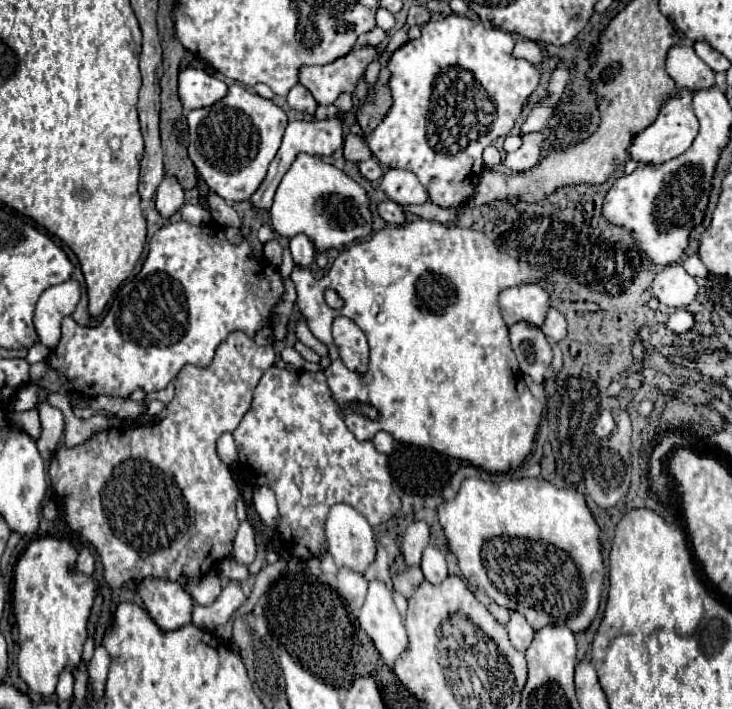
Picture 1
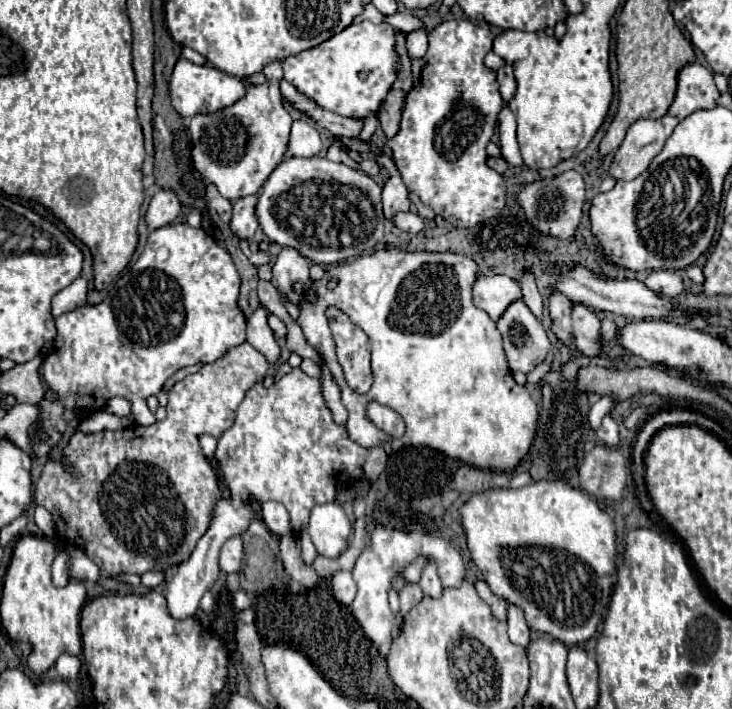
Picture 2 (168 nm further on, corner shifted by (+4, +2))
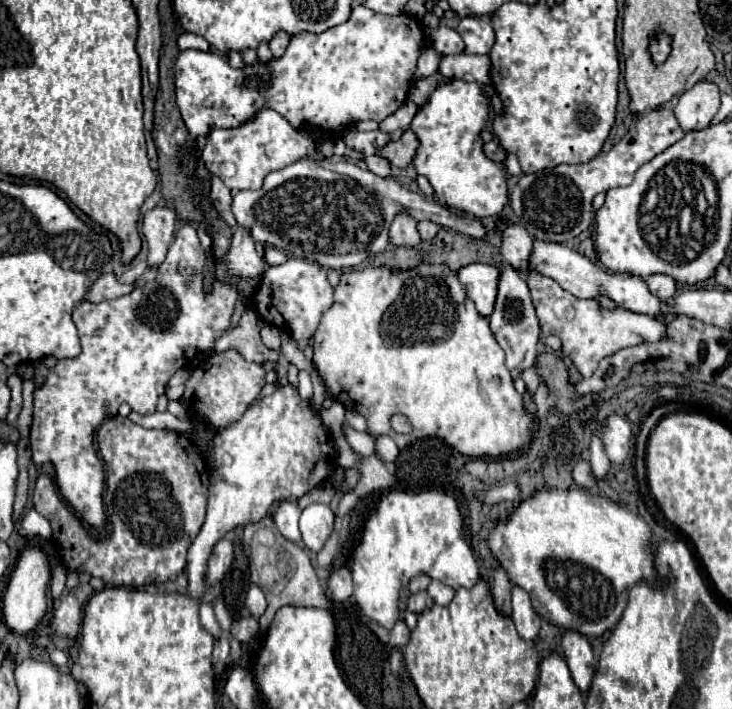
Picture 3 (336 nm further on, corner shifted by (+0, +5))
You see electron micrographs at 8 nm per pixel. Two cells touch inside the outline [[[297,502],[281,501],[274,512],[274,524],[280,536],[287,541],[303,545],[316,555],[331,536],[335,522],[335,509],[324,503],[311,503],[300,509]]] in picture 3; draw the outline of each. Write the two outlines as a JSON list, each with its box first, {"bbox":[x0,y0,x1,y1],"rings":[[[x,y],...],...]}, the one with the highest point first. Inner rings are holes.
[{"bbox":[273,501,302,545],"rings":[[[294,501],[279,502],[273,518],[282,538],[301,545],[302,540],[298,523],[302,510],[297,504]]]},{"bbox":[299,503,336,555],"rings":[[[311,503],[302,509],[299,518],[299,531],[301,533],[301,545],[309,553],[316,555],[325,542],[331,536],[336,513],[332,505],[324,503]]]}]

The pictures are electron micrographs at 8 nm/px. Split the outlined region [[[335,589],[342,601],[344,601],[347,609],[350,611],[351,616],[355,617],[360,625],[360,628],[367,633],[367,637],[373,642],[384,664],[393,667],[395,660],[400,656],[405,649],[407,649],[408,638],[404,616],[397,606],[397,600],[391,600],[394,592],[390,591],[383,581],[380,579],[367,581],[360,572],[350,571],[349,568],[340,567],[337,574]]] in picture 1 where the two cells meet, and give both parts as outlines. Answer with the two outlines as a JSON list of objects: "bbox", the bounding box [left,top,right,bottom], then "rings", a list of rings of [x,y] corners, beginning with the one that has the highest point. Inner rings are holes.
[{"bbox":[335,567,368,616],"rings":[[[340,567],[335,582],[335,589],[350,611],[351,616],[357,616],[368,592],[367,579],[360,572]]]},{"bbox":[355,579,408,667],"rings":[[[380,579],[371,580],[368,582],[368,592],[362,604],[359,613],[355,616],[356,621],[360,625],[360,628],[367,633],[367,637],[373,642],[384,664],[389,667],[393,667],[395,660],[400,656],[405,649],[407,649],[408,638],[406,625],[404,622],[404,616],[397,606],[397,600],[391,600],[391,596],[394,596],[394,592],[390,591],[383,581]]]}]

